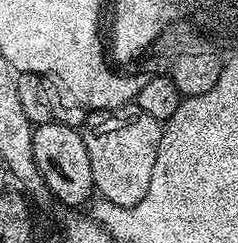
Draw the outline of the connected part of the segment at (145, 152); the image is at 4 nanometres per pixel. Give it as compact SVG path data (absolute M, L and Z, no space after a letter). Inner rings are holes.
M136 103L118 109L99 109L86 116L79 132L83 147L87 147L87 156L91 158L93 188L104 200L119 207L131 207L147 195L151 187L151 171L155 171L155 159L159 155L162 128L162 122L151 119L151 115L147 115L147 111L140 109Z

